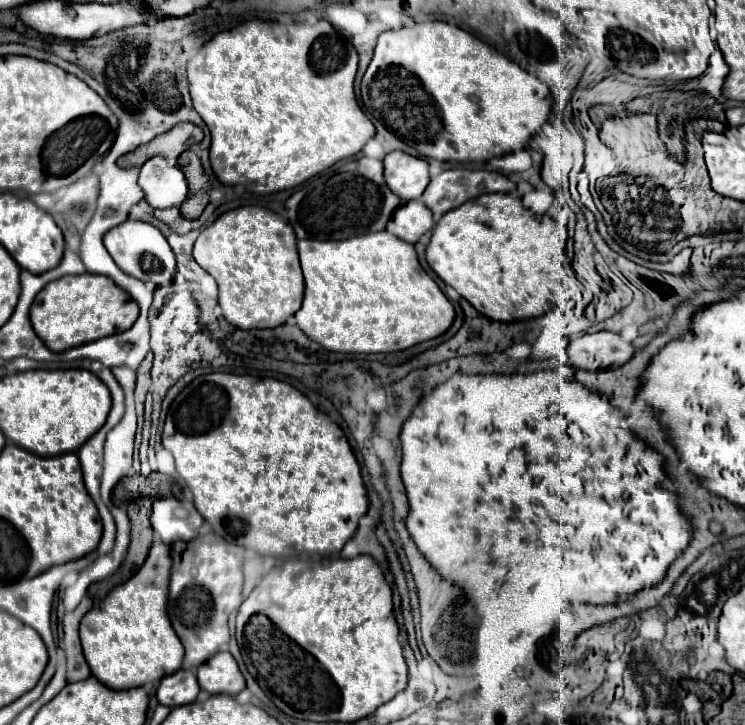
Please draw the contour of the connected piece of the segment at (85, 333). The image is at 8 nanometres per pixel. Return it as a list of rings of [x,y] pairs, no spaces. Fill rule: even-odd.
[[[86,272],[80,276],[62,276],[40,290],[30,308],[30,322],[52,352],[64,352],[74,346],[110,336],[112,332],[124,332],[132,326],[134,310],[138,310],[138,304],[108,276]],[[128,310],[130,316],[126,314]]]

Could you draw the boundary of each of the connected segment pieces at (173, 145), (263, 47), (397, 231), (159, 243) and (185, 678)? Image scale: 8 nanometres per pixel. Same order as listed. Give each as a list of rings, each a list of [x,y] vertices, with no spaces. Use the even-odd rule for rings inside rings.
[[[178,124],[172,130],[164,132],[162,136],[156,136],[152,142],[136,148],[134,152],[122,156],[118,160],[118,166],[122,168],[132,168],[132,166],[142,166],[146,160],[152,156],[162,156],[166,160],[176,160],[184,150],[192,146],[192,136],[194,136],[196,126],[194,124]]]
[[[250,20],[216,34],[188,62],[188,82],[194,110],[212,134],[210,164],[218,180],[230,186],[242,184],[254,194],[272,194],[294,188],[338,160],[358,154],[376,128],[356,102],[356,70],[354,46],[326,20],[314,26]]]
[[[410,200],[402,204],[390,218],[386,230],[404,242],[416,244],[434,226],[430,210],[422,206],[420,200]]]
[[[126,220],[120,226],[110,228],[104,234],[104,246],[110,252],[110,256],[114,258],[114,262],[128,276],[134,276],[134,278],[138,278],[138,280],[142,280],[146,284],[154,284],[154,286],[170,284],[172,278],[174,278],[174,272],[176,272],[174,252],[170,250],[170,244],[162,236],[162,232],[158,228],[154,228],[152,224]]]
[[[178,670],[176,674],[160,680],[156,696],[160,704],[176,708],[176,706],[194,702],[198,692],[200,692],[200,686],[198,686],[196,674],[190,670]]]

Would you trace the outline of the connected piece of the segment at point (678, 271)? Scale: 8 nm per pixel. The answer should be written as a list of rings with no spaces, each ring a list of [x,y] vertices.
[[[686,248],[672,262],[658,264],[656,270],[658,272],[668,272],[668,274],[674,274],[674,276],[686,276],[690,272],[690,254],[692,254],[692,250]]]

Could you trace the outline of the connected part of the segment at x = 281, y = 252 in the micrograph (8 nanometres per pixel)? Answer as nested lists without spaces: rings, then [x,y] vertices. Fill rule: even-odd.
[[[244,206],[222,214],[212,226],[200,232],[194,244],[194,260],[218,282],[218,304],[224,312],[224,318],[236,328],[276,328],[284,324],[288,316],[300,310],[304,296],[304,278],[300,270],[294,230],[272,210],[260,206]]]

